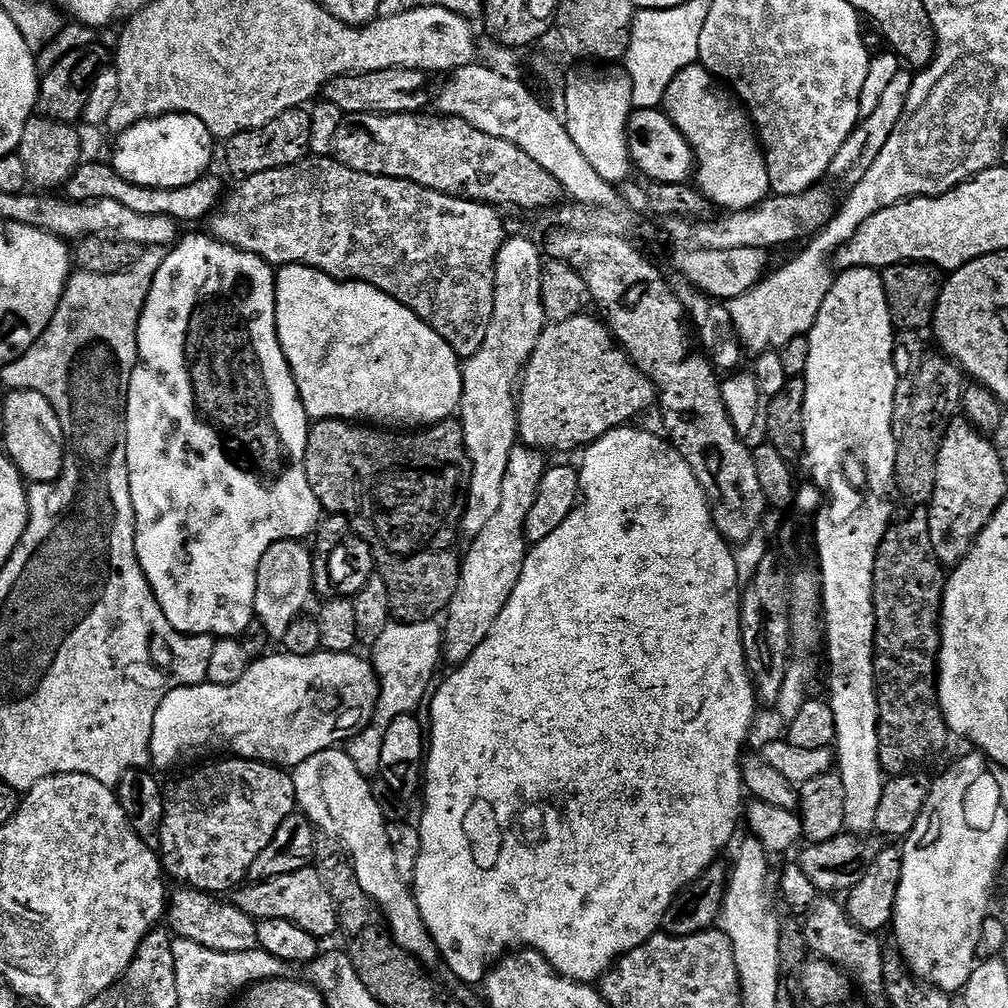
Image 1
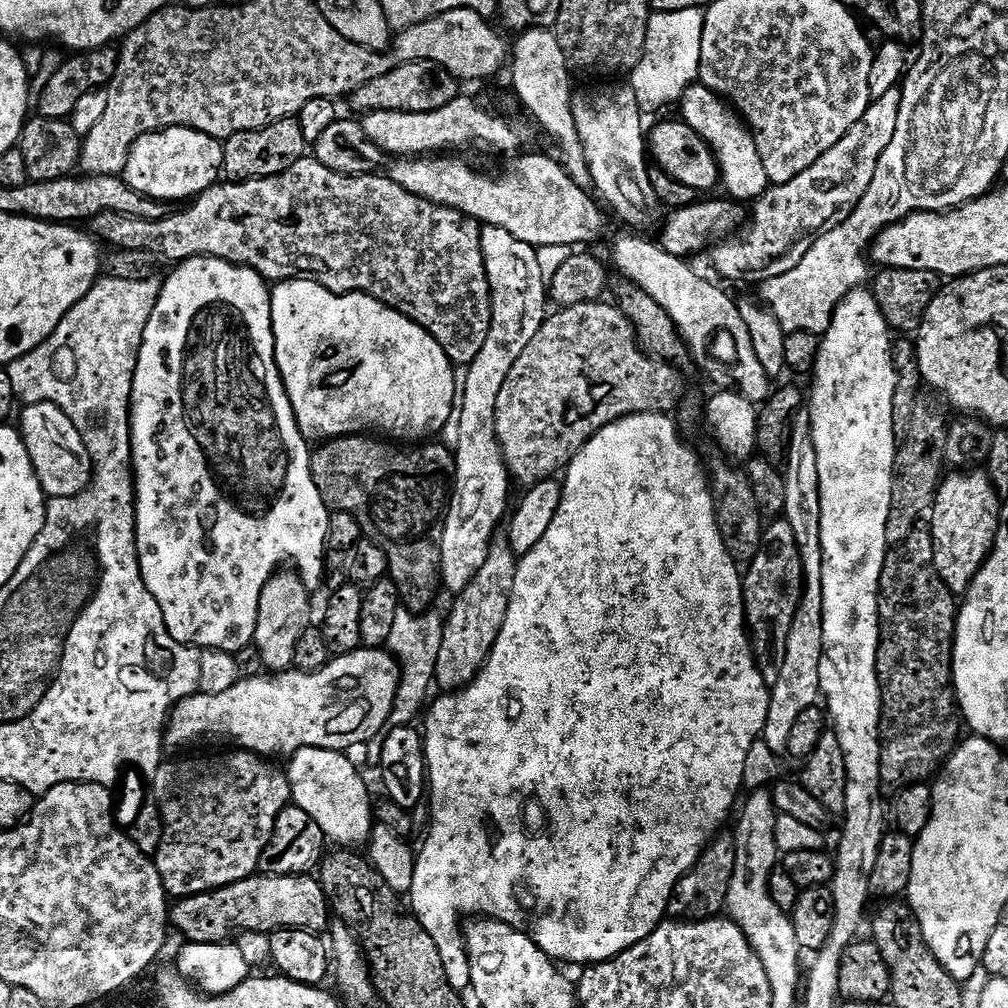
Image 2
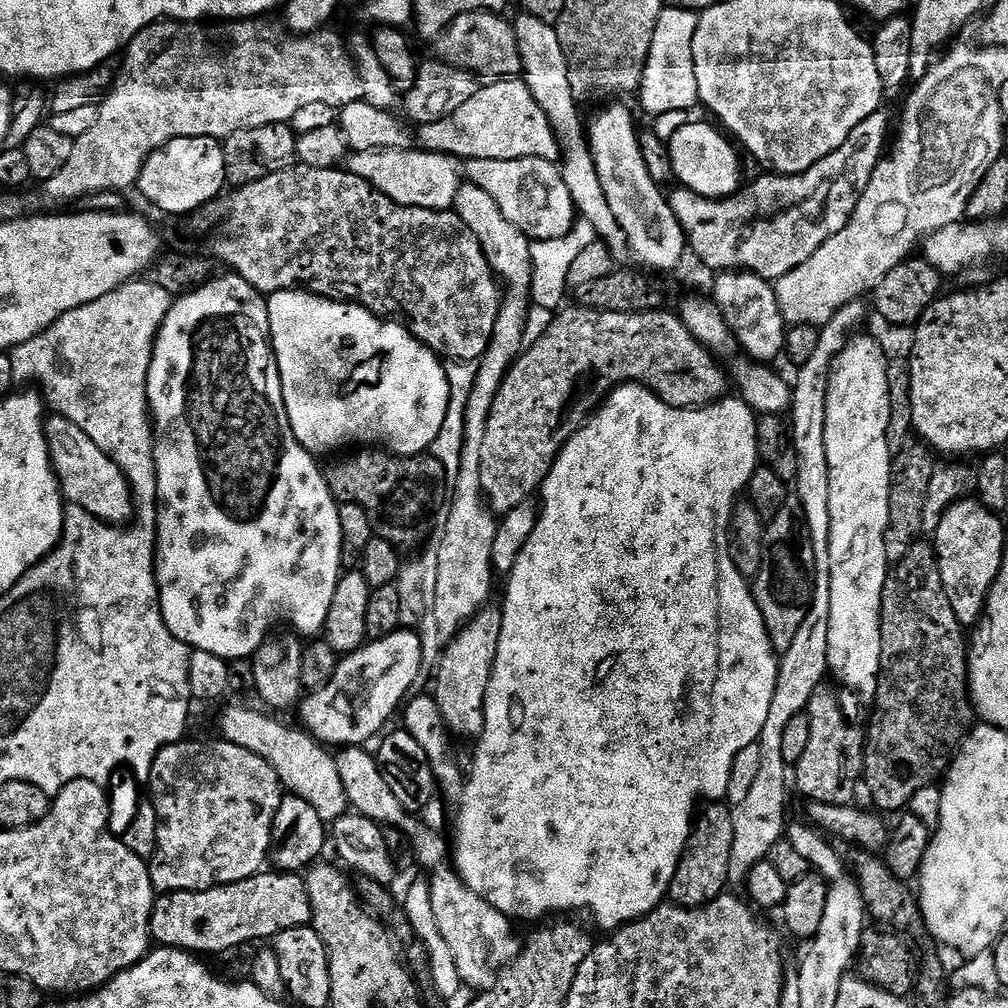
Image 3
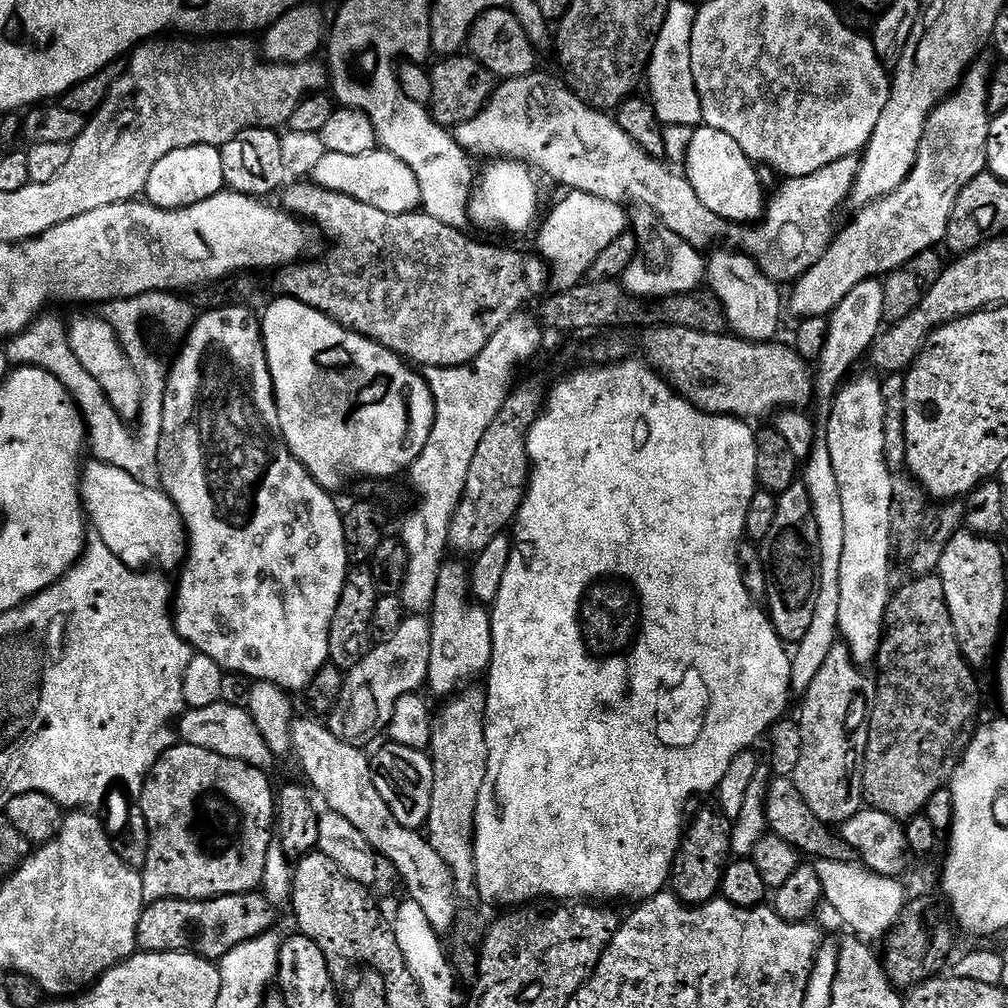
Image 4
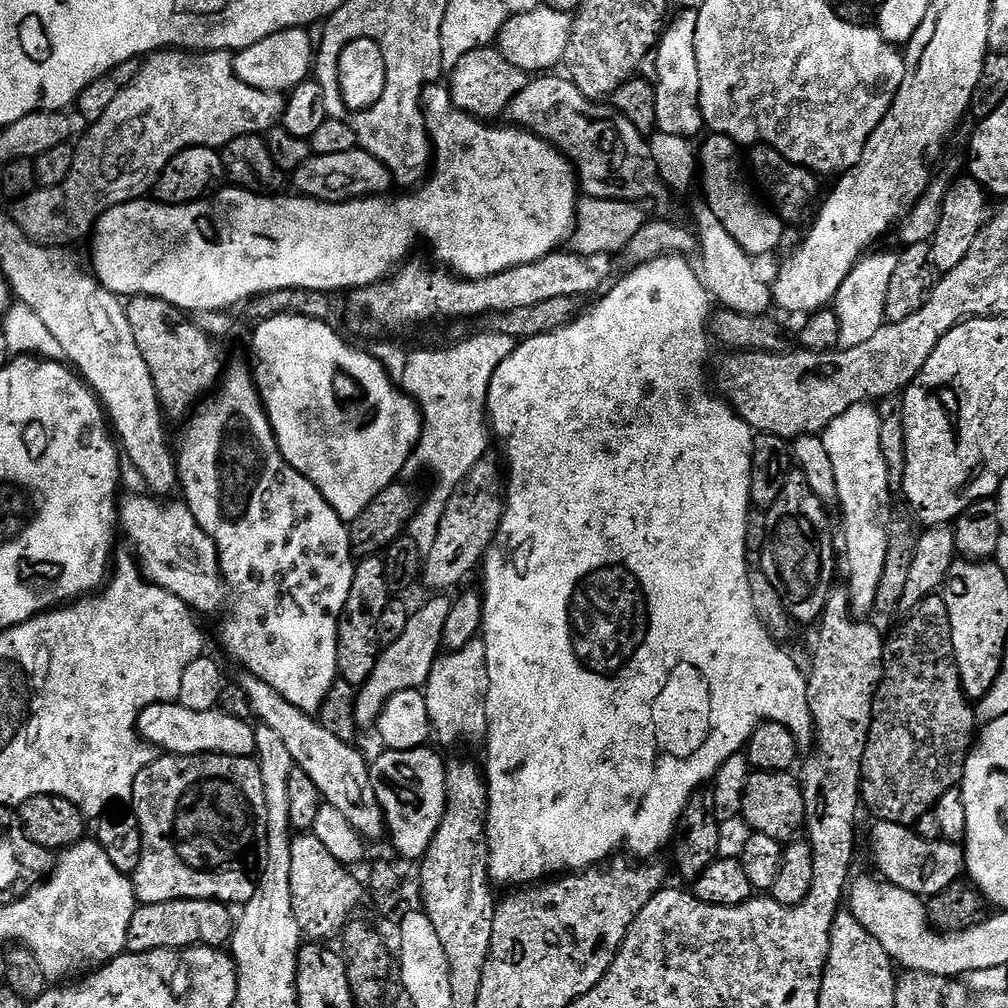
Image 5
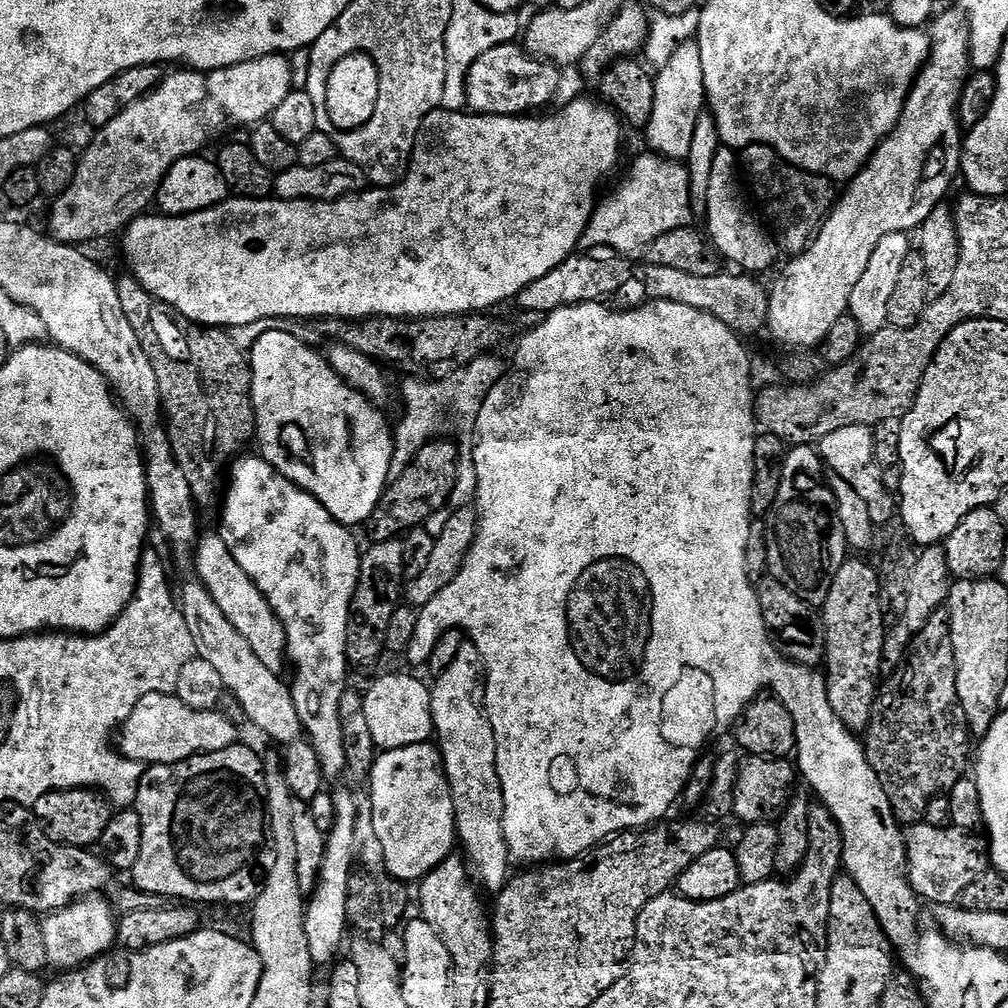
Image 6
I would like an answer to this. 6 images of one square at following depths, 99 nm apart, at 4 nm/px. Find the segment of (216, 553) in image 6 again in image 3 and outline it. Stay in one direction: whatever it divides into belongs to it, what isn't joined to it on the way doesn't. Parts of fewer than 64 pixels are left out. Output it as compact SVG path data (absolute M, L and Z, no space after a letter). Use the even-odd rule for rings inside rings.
M49 415L46 420L48 453L52 455L52 469L60 481L61 493L69 505L86 510L90 515L103 520L105 524L124 526L134 516L134 497L128 479L122 470L74 422L65 416Z

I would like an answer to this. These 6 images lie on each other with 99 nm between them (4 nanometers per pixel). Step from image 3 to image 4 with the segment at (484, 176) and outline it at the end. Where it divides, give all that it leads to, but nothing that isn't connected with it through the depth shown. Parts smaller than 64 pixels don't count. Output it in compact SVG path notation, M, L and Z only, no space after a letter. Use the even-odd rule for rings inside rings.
M377 150L366 154L334 154L325 152L322 162L314 166L310 177L311 183L328 192L337 192L343 196L364 202L382 214L406 214L421 207L418 178L410 166L388 152Z

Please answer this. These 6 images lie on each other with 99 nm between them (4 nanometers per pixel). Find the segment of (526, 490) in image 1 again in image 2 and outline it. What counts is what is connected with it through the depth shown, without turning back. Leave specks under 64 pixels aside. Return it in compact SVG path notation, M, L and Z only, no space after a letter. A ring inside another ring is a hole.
M504 538L493 540L482 568L474 574L468 586L455 597L456 605L444 620L444 637L438 650L436 684L444 690L467 688L471 680L484 669L494 642L506 622L506 610L514 590L518 558Z

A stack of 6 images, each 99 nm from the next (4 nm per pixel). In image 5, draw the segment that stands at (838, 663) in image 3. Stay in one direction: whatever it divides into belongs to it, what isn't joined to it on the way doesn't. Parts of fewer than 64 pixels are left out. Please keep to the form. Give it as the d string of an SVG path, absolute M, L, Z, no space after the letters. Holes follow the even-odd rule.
M871 403L854 406L830 422L830 426L822 434L826 454L830 454L830 466L834 468L834 482L838 505L844 511L844 548L842 544L842 560L848 563L848 581L846 587L852 607L857 613L868 614L876 608L876 595L882 572L885 569L887 532L890 529L888 515L892 512L892 496L894 490L888 481L886 458L882 458L882 442L880 441L880 413Z

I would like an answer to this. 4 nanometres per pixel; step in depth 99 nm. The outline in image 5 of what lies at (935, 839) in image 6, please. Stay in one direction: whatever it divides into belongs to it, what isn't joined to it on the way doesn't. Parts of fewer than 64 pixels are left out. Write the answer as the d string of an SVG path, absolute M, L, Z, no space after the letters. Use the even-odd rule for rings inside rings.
M881 819L876 828L876 852L884 867L883 879L902 890L921 898L939 898L966 872L966 852L959 843L945 840L927 840L917 836L907 824L896 824L892 820Z

